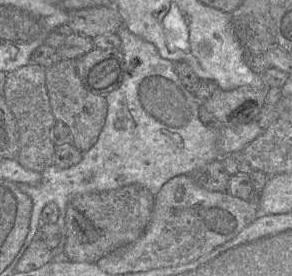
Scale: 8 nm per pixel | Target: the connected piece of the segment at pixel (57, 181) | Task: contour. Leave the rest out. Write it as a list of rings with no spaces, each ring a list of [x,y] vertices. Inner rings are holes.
[[[123,25],[117,32],[117,35],[120,37],[121,46],[120,51],[123,54],[124,64],[125,64],[125,73],[124,79],[120,87],[110,93],[108,93],[105,97],[108,104],[107,116],[105,119],[104,126],[100,132],[97,142],[87,151],[83,152],[82,160],[71,167],[68,168],[60,168],[55,164],[47,167],[41,172],[41,181],[37,185],[29,185],[25,183],[16,183],[19,189],[27,194],[32,200],[32,214],[30,220],[30,228],[28,235],[25,239],[25,242],[19,253],[24,253],[26,248],[30,245],[32,240],[37,236],[38,228],[41,224],[41,213],[43,208],[49,203],[55,203],[59,208],[59,219],[57,221],[57,225],[60,229],[60,242],[55,249],[52,250],[52,260],[53,259],[62,259],[64,256],[64,246],[66,241],[66,231],[65,231],[65,223],[64,223],[64,215],[66,213],[66,207],[69,200],[77,195],[77,194],[85,194],[85,193],[94,193],[94,192],[103,192],[109,190],[115,190],[121,188],[123,186],[127,186],[130,184],[140,184],[147,188],[154,196],[159,192],[161,187],[171,178],[178,175],[190,175],[198,168],[221,158],[218,153],[217,148],[217,138],[218,138],[218,130],[209,128],[205,126],[199,117],[199,109],[201,102],[197,99],[197,97],[188,91],[185,86],[182,84],[175,68],[175,62],[163,58],[158,52],[157,48],[150,42],[142,39],[141,37],[133,34],[129,31],[129,29]]]

